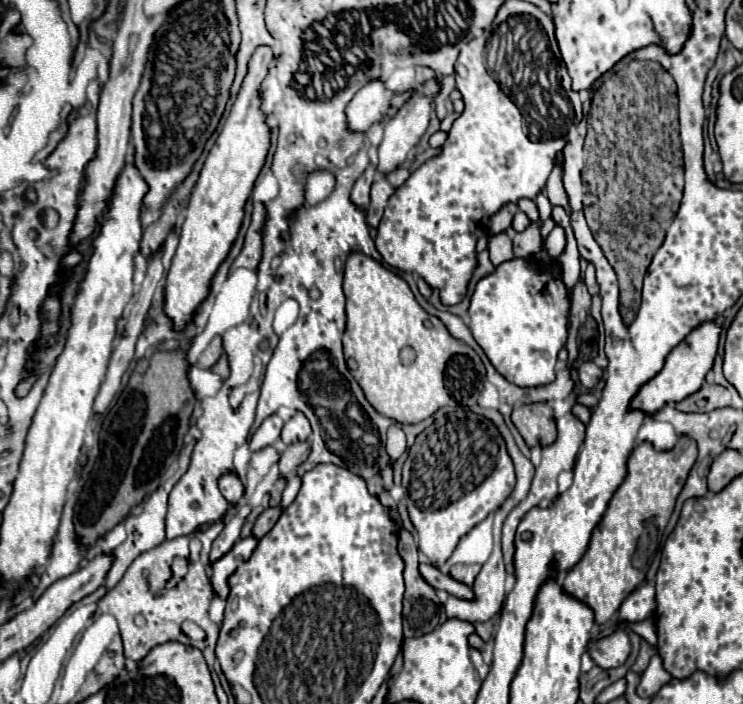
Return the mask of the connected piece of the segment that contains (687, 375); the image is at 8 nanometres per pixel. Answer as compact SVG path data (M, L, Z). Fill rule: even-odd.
M707 320L699 324L691 334L687 334L687 338L679 346L671 350L663 370L651 382L647 382L643 390L639 390L631 406L643 410L645 414L653 414L669 402L681 402L687 396L695 394L703 386L707 372L713 368L713 360L717 356L717 346L719 346L719 334L721 334L721 326L715 320Z

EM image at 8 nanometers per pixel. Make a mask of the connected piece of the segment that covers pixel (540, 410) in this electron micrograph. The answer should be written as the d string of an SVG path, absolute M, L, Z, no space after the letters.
M525 404L513 410L511 420L525 438L527 446L541 444L541 426L551 418L547 404Z

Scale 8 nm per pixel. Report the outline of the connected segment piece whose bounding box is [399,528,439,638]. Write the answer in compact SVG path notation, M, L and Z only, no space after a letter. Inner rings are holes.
M409 530L399 532L399 554L405 562L405 600L403 600L403 634L405 638L423 636L439 624L439 598L433 586L419 572L419 548Z

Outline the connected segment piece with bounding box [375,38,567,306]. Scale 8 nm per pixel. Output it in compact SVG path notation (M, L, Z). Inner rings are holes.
M483 38L471 40L465 46L465 52L461 52L459 56L465 58L457 58L455 64L455 72L459 74L457 90L463 94L465 110L453 122L453 128L449 130L449 138L443 144L441 154L421 164L409 176L409 180L389 198L375 238L375 246L387 264L403 272L417 272L419 276L423 276L431 288L441 290L441 300L447 306L461 302L461 298L465 296L467 282L477 264L475 244L479 236L487 234L487 222L491 214L495 214L507 202L517 202L519 198L535 198L545 188L545 182L553 170L555 154L567 144L565 136L541 136L537 128L533 130L533 136L527 134L527 120L523 116L523 110L519 110L515 100L487 72L487 52ZM531 138L551 138L551 142L535 142Z

